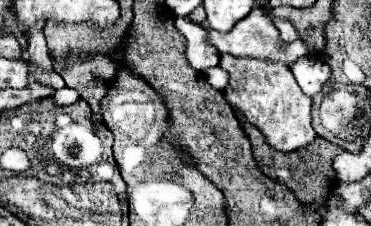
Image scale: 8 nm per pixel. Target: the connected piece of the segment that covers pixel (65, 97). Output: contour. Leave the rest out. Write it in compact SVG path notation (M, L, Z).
M64 86L62 90L56 90L56 92L50 96L50 100L52 100L54 106L70 106L70 104L74 104L78 98L80 98L78 92L72 90L72 88L68 88L68 86Z

